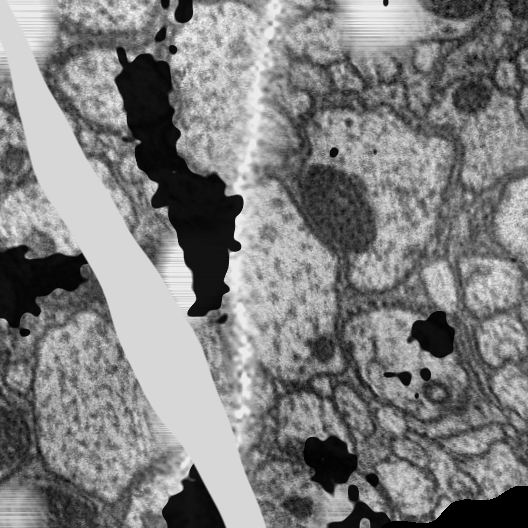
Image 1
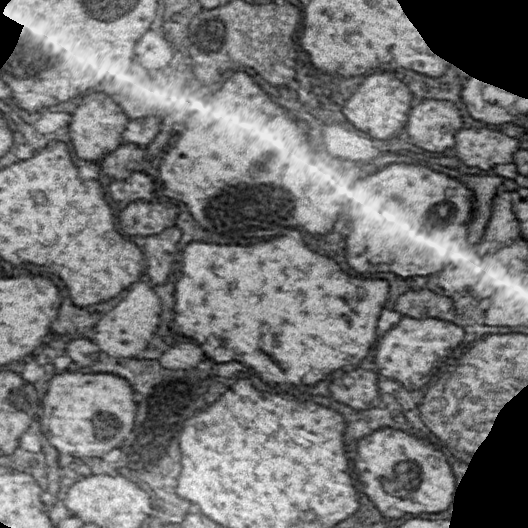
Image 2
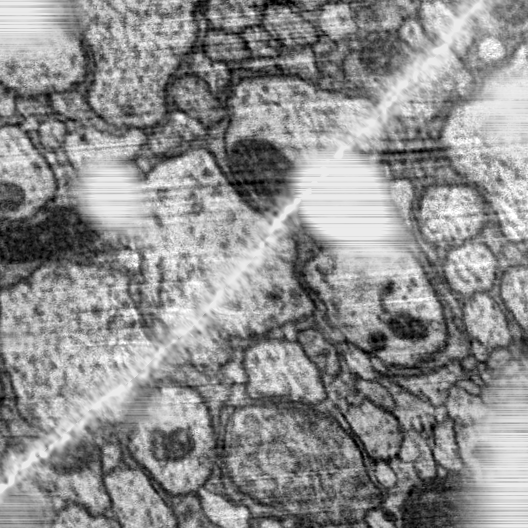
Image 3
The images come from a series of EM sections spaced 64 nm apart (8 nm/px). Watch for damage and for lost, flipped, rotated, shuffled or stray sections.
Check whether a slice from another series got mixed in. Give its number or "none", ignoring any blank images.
none

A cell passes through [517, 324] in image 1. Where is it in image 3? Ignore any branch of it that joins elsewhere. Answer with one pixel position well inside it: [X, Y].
[470, 269]

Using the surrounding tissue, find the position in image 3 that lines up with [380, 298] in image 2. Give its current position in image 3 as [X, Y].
[298, 314]

